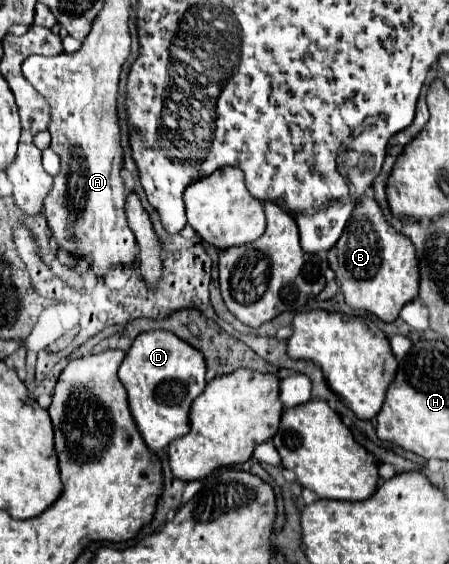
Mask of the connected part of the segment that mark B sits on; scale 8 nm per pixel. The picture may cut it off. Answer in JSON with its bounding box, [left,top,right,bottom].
[327,196,419,322]

